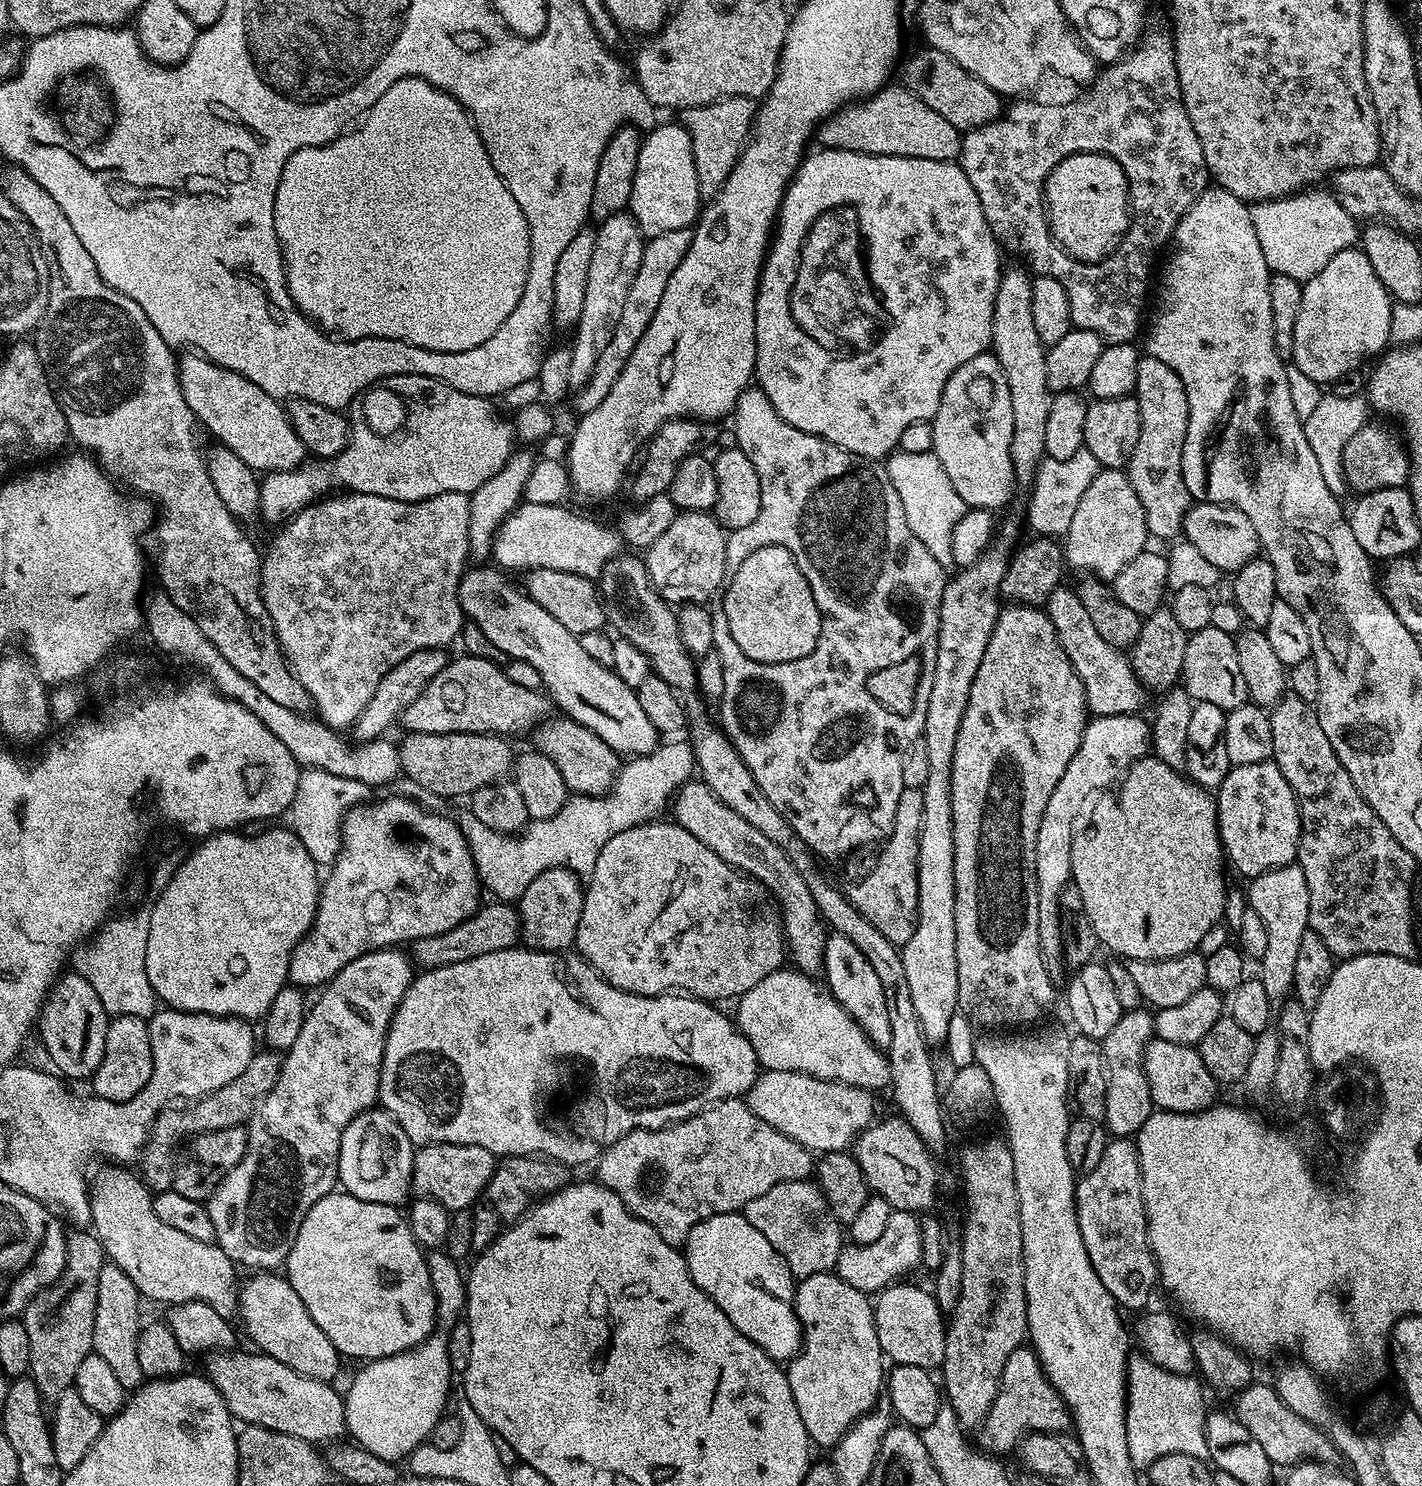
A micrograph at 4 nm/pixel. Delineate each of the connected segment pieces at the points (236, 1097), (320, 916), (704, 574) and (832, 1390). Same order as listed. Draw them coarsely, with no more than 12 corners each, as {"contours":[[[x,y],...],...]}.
{"contours":[[[257,1051],[250,1066],[175,1116],[156,1118],[142,1179],[167,1192],[176,1132],[244,1126],[280,1077],[282,1056]],[[404,796],[349,808],[312,929],[319,989],[482,907],[462,830]],[[681,511],[643,561],[673,606],[701,604],[729,571],[725,529]],[[835,1271],[796,1284],[787,1361],[809,1441],[831,1449],[886,1384],[874,1304]]]}

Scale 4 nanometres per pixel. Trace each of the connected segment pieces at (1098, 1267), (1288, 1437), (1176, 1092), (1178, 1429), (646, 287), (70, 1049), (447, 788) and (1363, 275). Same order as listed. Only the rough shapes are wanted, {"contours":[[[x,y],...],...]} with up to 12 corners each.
{"contours":[[[1109,1139],[1077,1179],[1086,1254],[1121,1309],[1147,1309],[1140,1155]],[[1271,1383],[1235,1393],[1234,1415],[1272,1465],[1335,1465],[1325,1429]],[[1155,1038],[1144,1048],[1153,1105],[1202,1112],[1218,1082],[1199,1051]],[[1129,1359],[1126,1436],[1136,1467],[1208,1460],[1201,1381]],[[692,228],[645,243],[622,318],[571,397],[583,414],[610,394],[646,334]],[[74,970],[52,985],[38,1021],[51,1067],[87,1081],[109,1019]],[[409,732],[400,771],[432,796],[471,797],[514,768],[503,736]],[[1359,247],[1303,289],[1290,357],[1328,386],[1389,347],[1394,301]]]}

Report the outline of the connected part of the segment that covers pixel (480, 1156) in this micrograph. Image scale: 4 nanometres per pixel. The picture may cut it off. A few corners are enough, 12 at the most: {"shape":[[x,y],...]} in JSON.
{"shape":[[426,1144],[412,1188],[452,1214],[483,1197],[498,1163],[477,1144]]}

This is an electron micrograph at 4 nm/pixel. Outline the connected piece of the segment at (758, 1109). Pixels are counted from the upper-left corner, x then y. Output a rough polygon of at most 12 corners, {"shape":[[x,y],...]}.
{"shape":[[764,1070],[746,1093],[762,1122],[813,1154],[877,1119],[871,1091]]}

